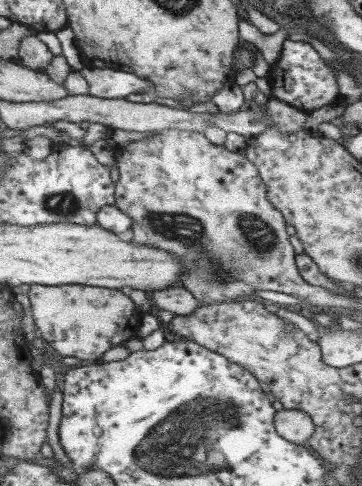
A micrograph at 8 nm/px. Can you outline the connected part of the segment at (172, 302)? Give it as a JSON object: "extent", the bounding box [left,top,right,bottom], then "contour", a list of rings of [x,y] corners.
{"extent":[146,286,203,315],"contour":[[[181,286],[164,288],[146,293],[154,308],[168,310],[175,315],[192,315],[203,302]]]}

